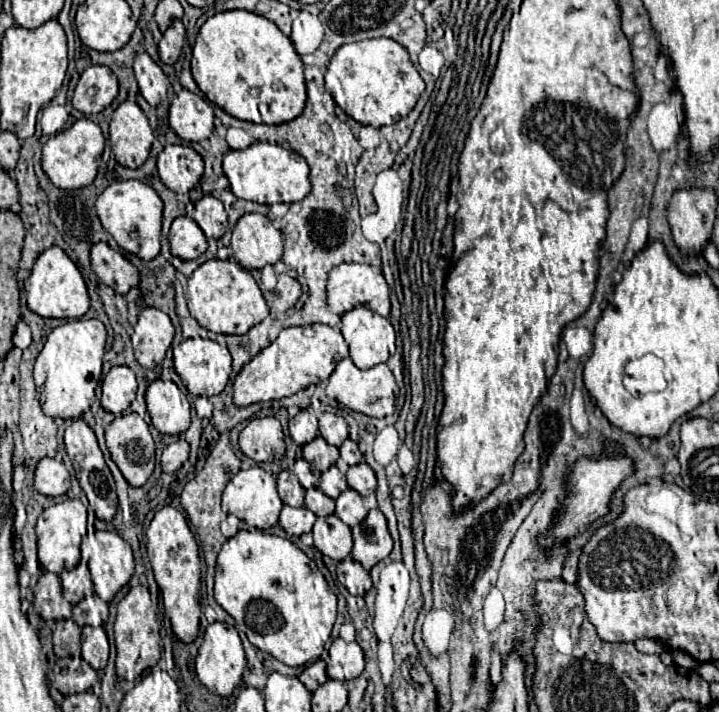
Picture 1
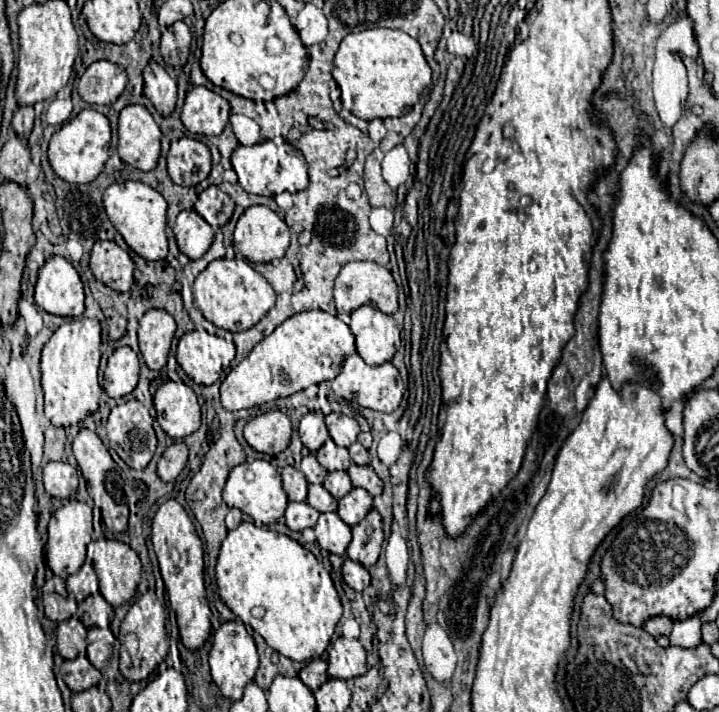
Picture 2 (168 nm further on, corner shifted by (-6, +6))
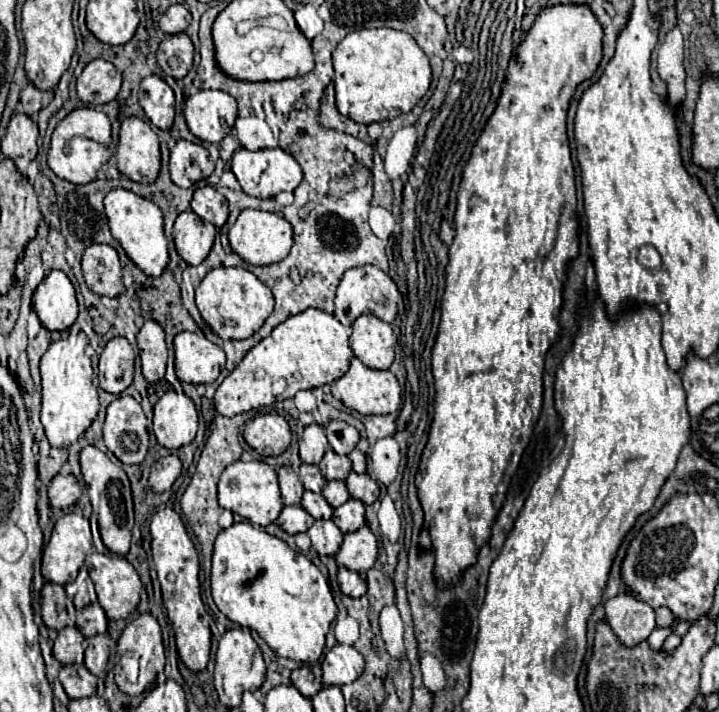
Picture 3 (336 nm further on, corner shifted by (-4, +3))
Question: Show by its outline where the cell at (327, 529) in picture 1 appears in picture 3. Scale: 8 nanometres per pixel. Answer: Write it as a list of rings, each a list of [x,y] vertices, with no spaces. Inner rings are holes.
[[[316,520],[306,534],[320,556],[334,556],[342,544],[342,532],[332,520]]]

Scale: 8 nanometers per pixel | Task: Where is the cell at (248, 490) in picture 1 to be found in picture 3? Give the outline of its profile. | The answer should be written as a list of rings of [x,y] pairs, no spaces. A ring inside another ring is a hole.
[[[236,460],[236,462],[232,462],[220,476],[218,504],[226,510],[232,510],[234,514],[248,518],[252,524],[258,524],[258,526],[272,524],[284,508],[282,498],[280,498],[276,470],[260,460],[250,460],[250,462]]]

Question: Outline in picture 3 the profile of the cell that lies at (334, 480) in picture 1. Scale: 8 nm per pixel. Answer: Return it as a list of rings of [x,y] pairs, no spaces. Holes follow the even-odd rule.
[[[330,480],[330,482],[326,484],[326,488],[322,490],[322,494],[324,494],[324,498],[328,500],[328,504],[330,504],[332,508],[338,508],[338,506],[342,506],[346,500],[350,500],[350,494],[348,494],[346,484],[340,482],[340,480]]]

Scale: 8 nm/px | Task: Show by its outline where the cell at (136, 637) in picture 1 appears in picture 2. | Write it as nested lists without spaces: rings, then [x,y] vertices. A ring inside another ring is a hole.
[[[148,589],[144,595],[138,597],[138,601],[130,607],[130,611],[126,613],[122,625],[120,625],[120,631],[118,635],[118,640],[120,642],[124,641],[124,635],[126,633],[134,633],[140,641],[140,649],[138,649],[138,657],[140,657],[140,669],[134,669],[132,667],[131,657],[126,650],[123,643],[120,647],[120,657],[119,657],[119,669],[120,673],[130,679],[130,681],[142,681],[146,679],[168,655],[168,635],[166,635],[166,627],[164,627],[164,621],[166,621],[166,613],[164,613],[164,607],[162,603],[158,601],[156,593],[152,589]]]

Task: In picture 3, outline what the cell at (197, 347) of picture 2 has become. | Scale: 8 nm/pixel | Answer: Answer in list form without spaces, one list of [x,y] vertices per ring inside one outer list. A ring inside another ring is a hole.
[[[200,330],[176,334],[174,352],[176,376],[180,382],[190,384],[214,382],[226,362],[224,350],[210,342]]]

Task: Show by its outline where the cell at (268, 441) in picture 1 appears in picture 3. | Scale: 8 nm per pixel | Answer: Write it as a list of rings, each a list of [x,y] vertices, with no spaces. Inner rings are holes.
[[[262,414],[244,428],[244,440],[262,456],[278,456],[290,446],[290,426],[278,414]]]

